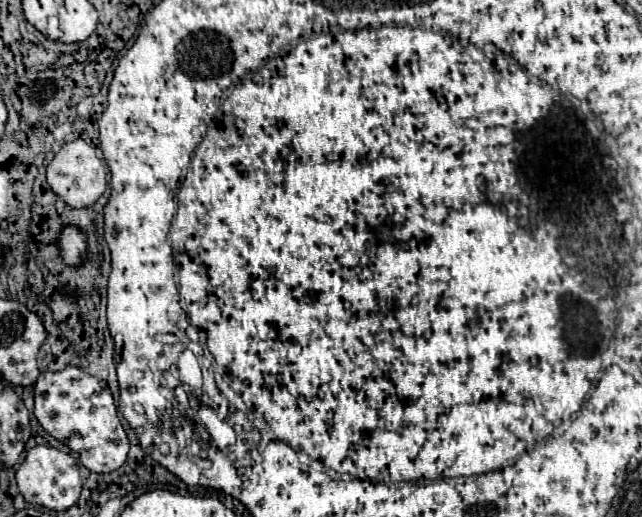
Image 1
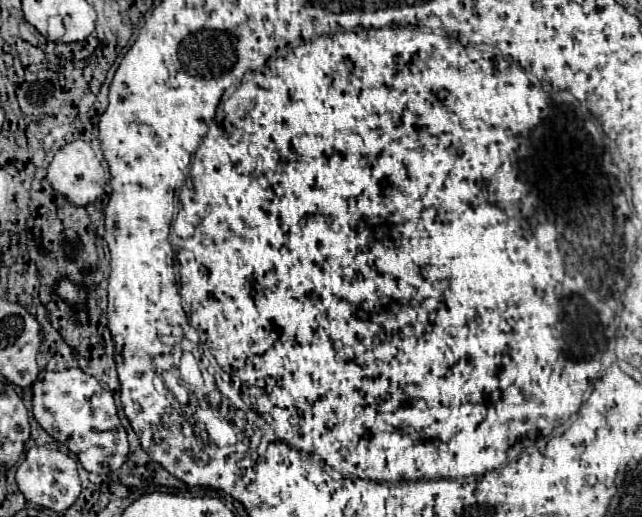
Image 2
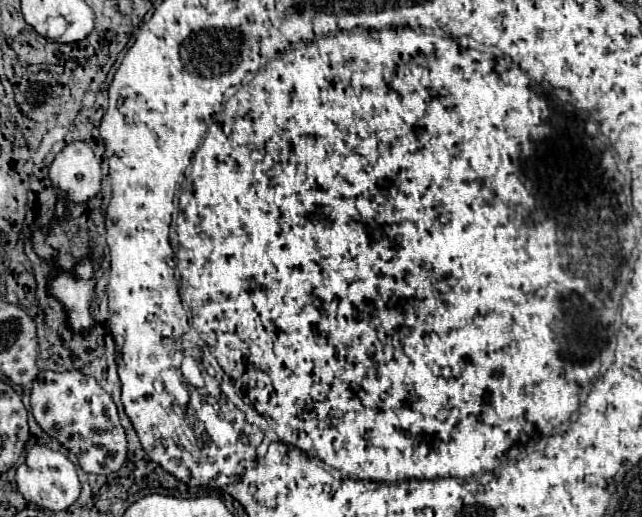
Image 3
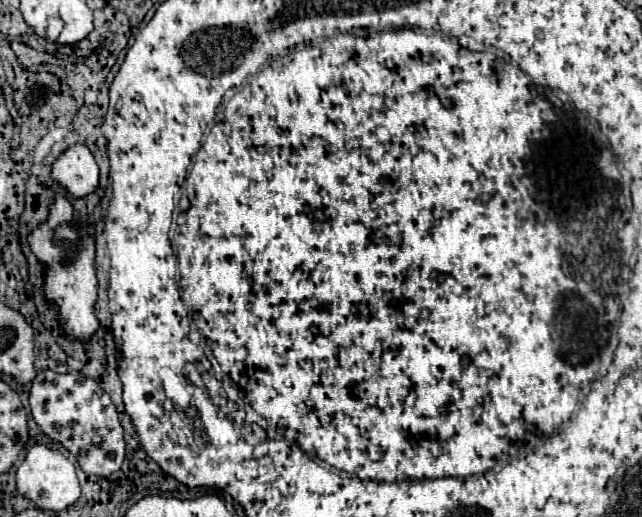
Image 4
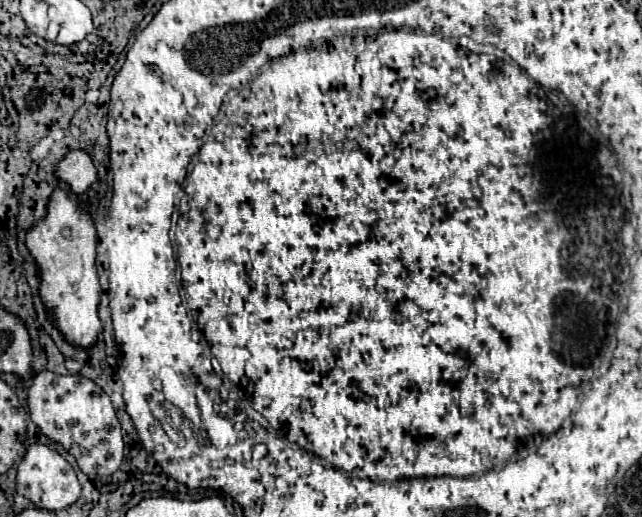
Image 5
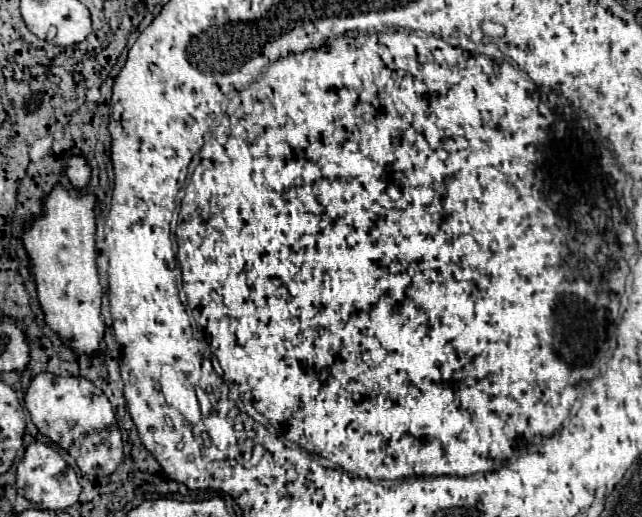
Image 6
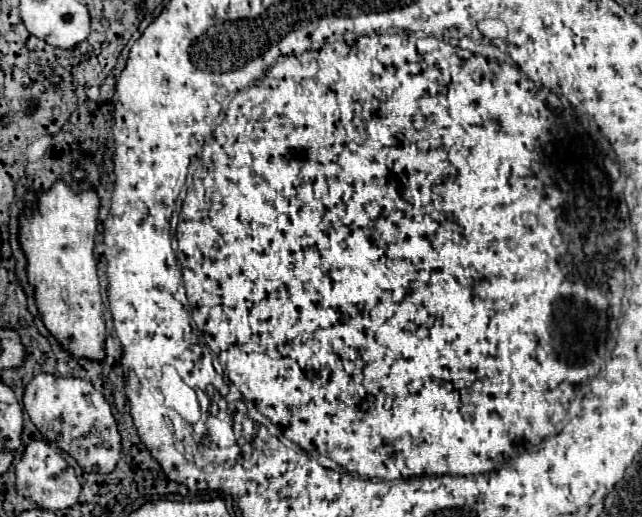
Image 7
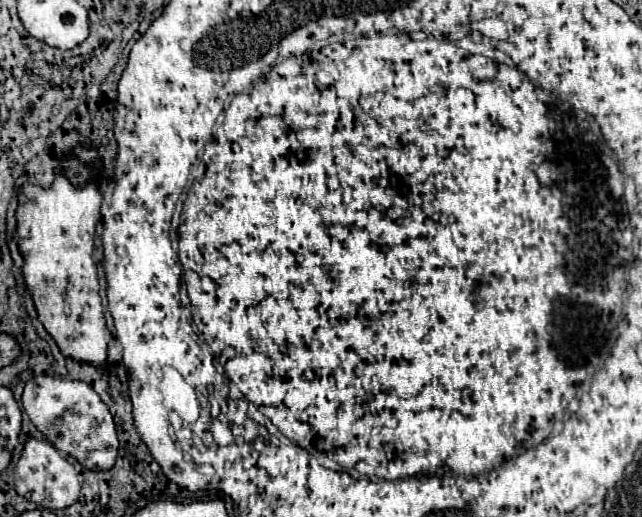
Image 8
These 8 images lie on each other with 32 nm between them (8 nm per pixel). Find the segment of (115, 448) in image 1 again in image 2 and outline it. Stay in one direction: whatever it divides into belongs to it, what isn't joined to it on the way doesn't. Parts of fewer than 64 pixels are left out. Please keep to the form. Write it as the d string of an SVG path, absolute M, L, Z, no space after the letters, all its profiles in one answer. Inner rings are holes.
M66 368L62 372L40 372L32 386L34 418L40 426L70 452L74 452L80 464L94 474L108 474L118 470L128 456L126 430L120 424L114 398L104 390L98 380L80 368Z

